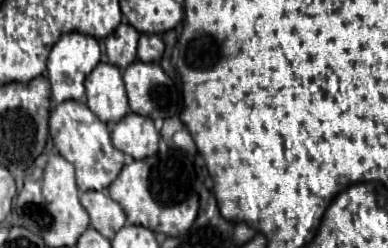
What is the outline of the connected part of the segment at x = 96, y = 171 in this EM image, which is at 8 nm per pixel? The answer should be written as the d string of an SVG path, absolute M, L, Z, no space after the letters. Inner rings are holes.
M64 101L50 111L50 137L58 153L76 167L76 185L80 191L106 189L124 167L124 153L112 145L108 127L90 111L86 103Z

